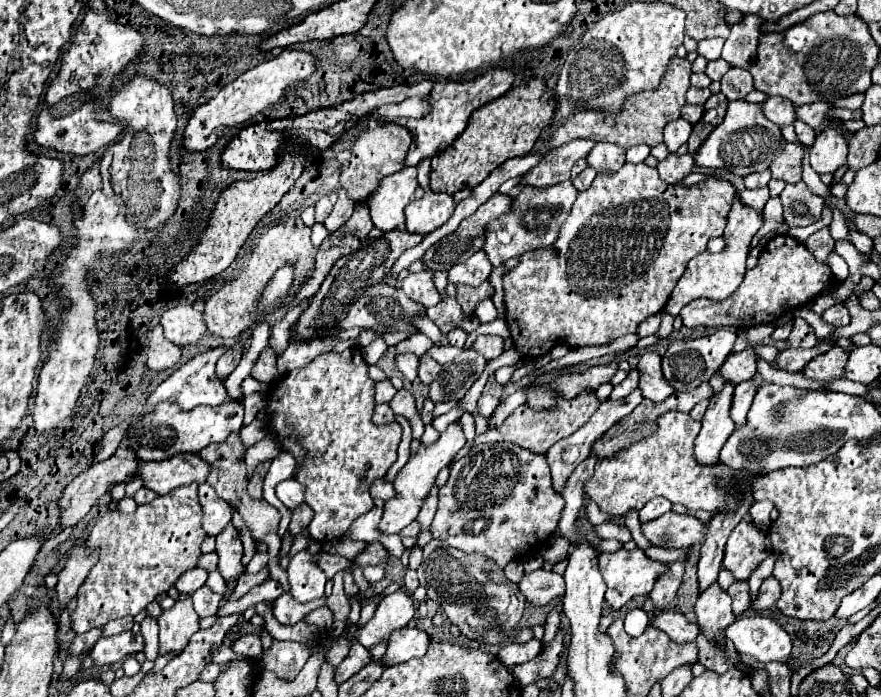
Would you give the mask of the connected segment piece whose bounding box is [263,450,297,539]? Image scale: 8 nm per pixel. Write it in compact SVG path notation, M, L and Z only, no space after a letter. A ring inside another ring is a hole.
M282 450L271 462L271 469L269 469L269 473L265 475L263 481L263 499L281 513L281 521L277 532L281 539L288 532L292 511L285 507L275 495L275 485L285 481L285 479L289 479L289 477L293 477L295 465L297 465L295 457L291 453Z

